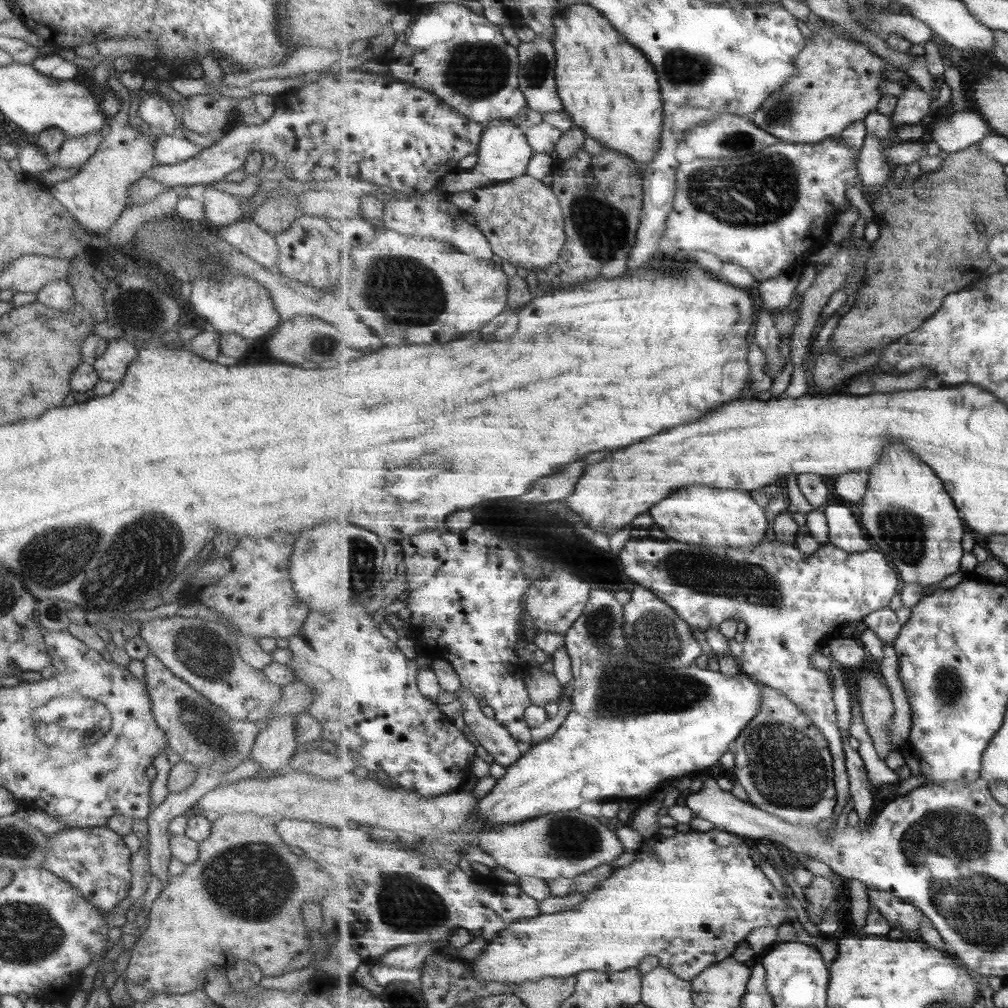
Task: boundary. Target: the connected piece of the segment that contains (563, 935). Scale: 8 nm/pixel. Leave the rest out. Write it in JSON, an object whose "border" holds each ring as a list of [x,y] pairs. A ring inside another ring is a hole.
{"border":[[[718,828],[707,832],[694,830],[691,830],[689,833],[678,832],[671,837],[658,834],[658,836],[648,839],[643,847],[635,852],[636,859],[634,863],[630,866],[618,868],[616,874],[612,878],[605,880],[600,888],[588,892],[586,902],[581,902],[576,910],[568,910],[568,912],[564,912],[564,914],[560,912],[544,913],[536,918],[511,924],[506,931],[500,933],[500,938],[498,940],[488,942],[488,947],[483,951],[479,959],[469,960],[468,964],[483,981],[522,984],[524,981],[532,981],[534,979],[543,979],[546,977],[564,978],[570,975],[578,976],[581,972],[589,970],[622,972],[627,968],[639,967],[642,961],[648,958],[648,955],[656,955],[660,958],[662,965],[671,968],[678,976],[693,982],[693,980],[709,966],[732,957],[737,951],[736,947],[740,943],[748,941],[752,932],[756,931],[756,928],[779,928],[783,924],[789,923],[786,900],[780,896],[780,892],[772,886],[772,880],[766,876],[766,872],[764,872],[760,865],[756,864],[756,860],[752,858],[750,848],[753,843],[754,842],[750,842],[749,839],[745,837]]]}

